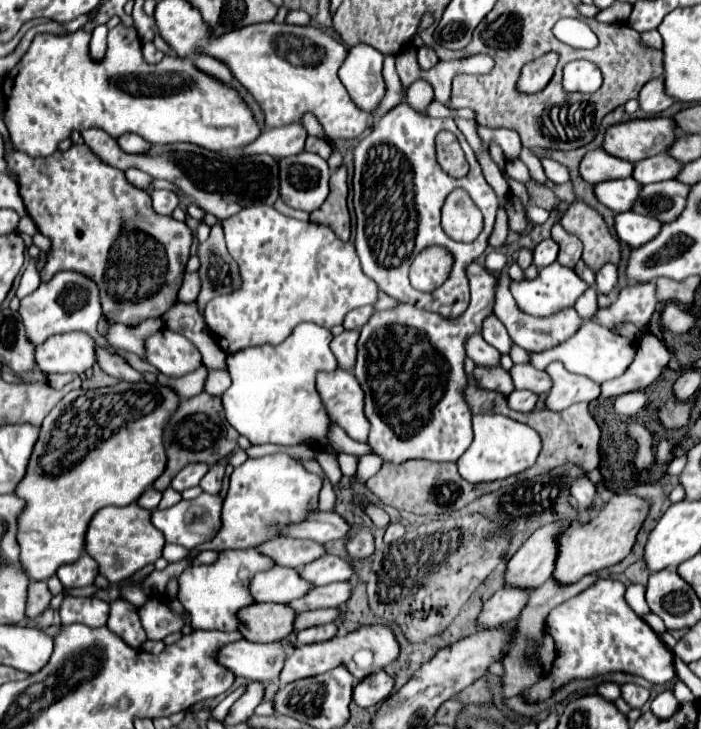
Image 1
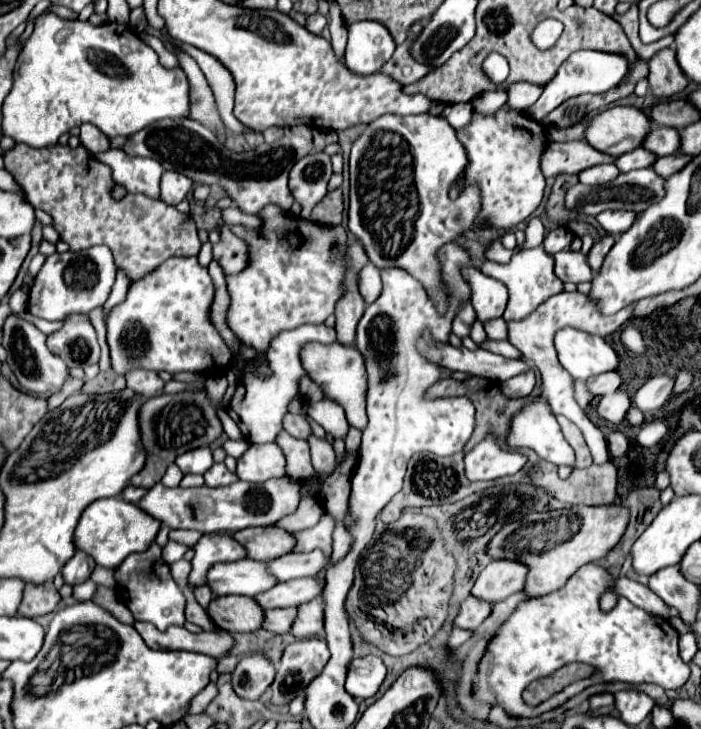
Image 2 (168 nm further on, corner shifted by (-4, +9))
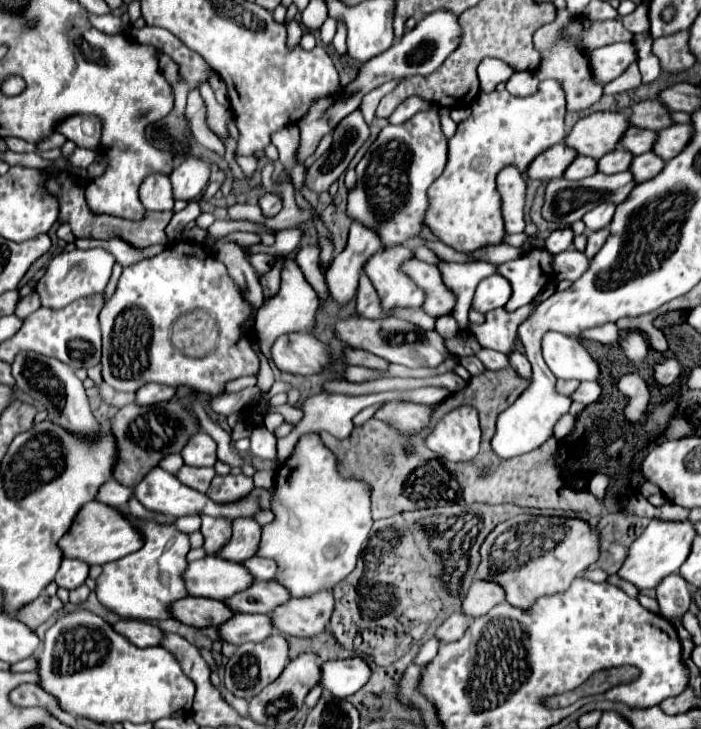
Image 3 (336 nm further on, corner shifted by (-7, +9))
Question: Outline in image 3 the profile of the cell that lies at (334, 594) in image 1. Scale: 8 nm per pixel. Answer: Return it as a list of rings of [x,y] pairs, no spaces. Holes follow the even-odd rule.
[[[255,580],[251,588],[245,588],[243,592],[229,596],[225,604],[237,614],[267,614],[273,612],[279,604],[287,602],[289,598],[289,592],[275,580]]]

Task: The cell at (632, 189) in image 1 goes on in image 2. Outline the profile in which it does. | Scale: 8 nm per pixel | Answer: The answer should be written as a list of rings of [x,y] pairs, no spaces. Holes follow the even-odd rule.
[[[600,164],[600,166],[594,166],[594,168],[580,172],[578,178],[582,184],[596,186],[596,184],[608,184],[608,182],[616,180],[616,174],[620,174],[620,170],[614,164]]]

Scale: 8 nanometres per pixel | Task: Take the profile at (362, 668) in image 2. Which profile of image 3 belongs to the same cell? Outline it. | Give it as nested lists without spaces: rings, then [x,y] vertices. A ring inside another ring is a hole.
[[[347,658],[347,660],[329,660],[321,664],[321,688],[329,696],[345,698],[355,694],[371,676],[369,666],[363,658]]]

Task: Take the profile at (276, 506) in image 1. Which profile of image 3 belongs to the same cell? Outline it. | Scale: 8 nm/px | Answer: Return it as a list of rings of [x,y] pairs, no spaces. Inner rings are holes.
[[[265,426],[263,428],[253,428],[249,440],[251,440],[251,452],[255,456],[259,456],[263,460],[277,460],[277,454],[275,454],[277,438]]]

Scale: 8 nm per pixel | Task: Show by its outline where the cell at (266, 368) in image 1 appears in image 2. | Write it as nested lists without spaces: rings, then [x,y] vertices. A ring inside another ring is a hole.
[[[304,324],[296,330],[280,332],[268,348],[268,354],[262,360],[254,360],[256,370],[242,376],[240,384],[234,390],[234,396],[228,402],[228,414],[242,430],[244,438],[250,444],[266,444],[276,442],[278,434],[284,430],[282,420],[288,414],[290,402],[300,394],[300,378],[306,376],[302,364],[300,364],[300,348],[310,342],[320,344],[332,344],[336,342],[336,330],[328,328],[326,324]],[[270,366],[272,374],[262,374],[258,368]]]

